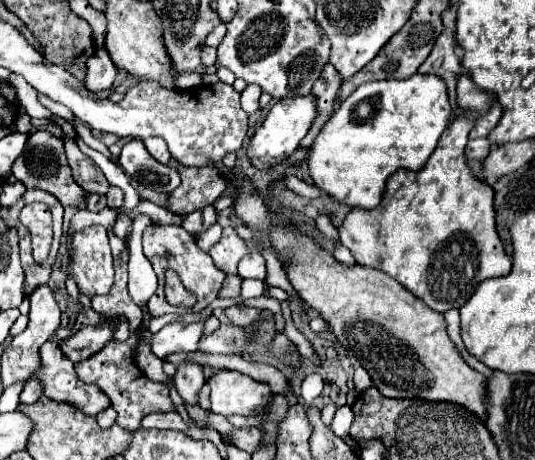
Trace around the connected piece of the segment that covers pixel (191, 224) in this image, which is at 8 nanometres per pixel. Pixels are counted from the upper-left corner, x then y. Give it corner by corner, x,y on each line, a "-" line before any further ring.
194,211
182,217
181,226
196,239
205,231
200,211

